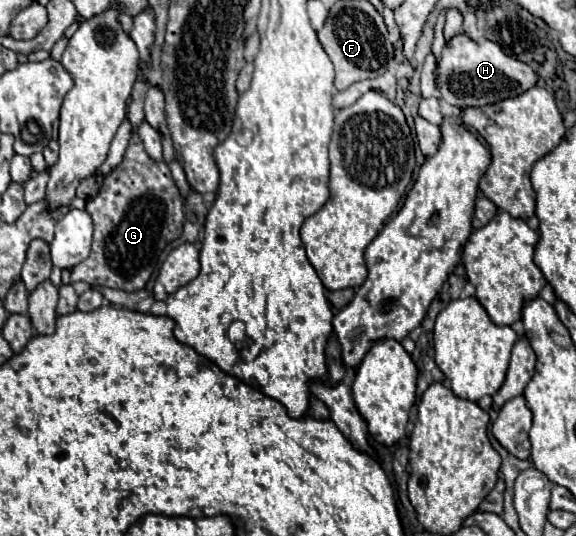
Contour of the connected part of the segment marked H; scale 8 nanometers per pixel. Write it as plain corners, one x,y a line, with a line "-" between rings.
457,33
445,43
441,61
437,65
437,91
441,99
455,109
495,105
503,99
521,95
537,85
537,81
537,73
527,63
505,55
503,49
489,39
477,43
465,33

